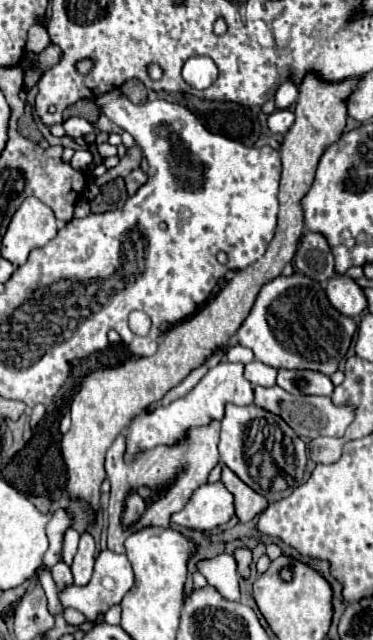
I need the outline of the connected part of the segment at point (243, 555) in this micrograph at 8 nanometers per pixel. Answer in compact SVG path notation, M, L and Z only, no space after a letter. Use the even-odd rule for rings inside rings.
M240 548L240 550L234 552L234 558L236 558L236 562L238 562L238 570L240 570L240 574L242 574L244 578L248 578L248 572L250 572L248 566L250 566L250 560L252 560L252 552Z

